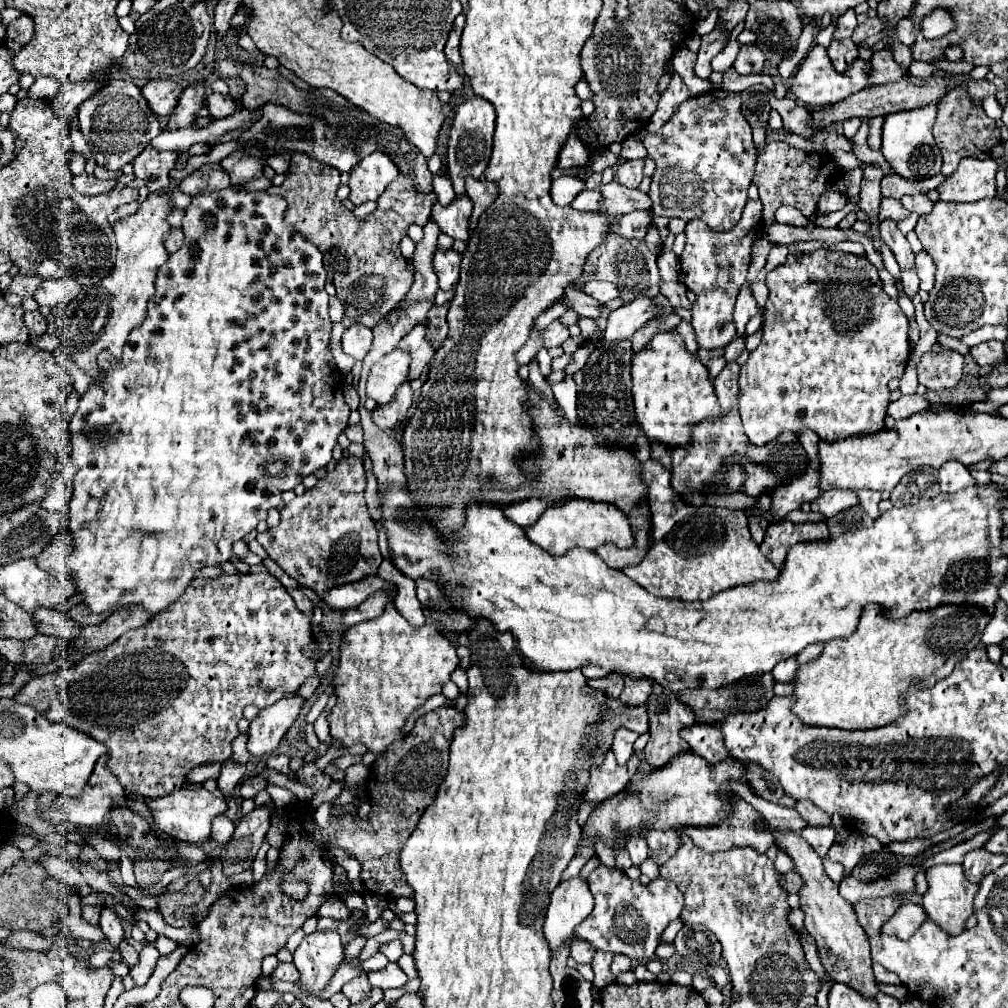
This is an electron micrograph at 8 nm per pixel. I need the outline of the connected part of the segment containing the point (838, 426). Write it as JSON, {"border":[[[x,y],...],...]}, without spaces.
{"border":[[[815,249],[811,253],[799,253],[799,251],[791,251],[787,255],[787,261],[779,267],[775,267],[773,271],[767,273],[765,285],[769,289],[769,299],[765,305],[765,321],[763,321],[763,337],[761,343],[755,351],[751,351],[749,361],[741,367],[741,375],[739,375],[739,389],[741,389],[741,397],[739,397],[739,411],[741,411],[741,419],[743,419],[743,427],[745,427],[745,435],[749,437],[749,441],[753,445],[765,445],[769,441],[773,441],[781,429],[789,429],[793,433],[797,433],[801,427],[809,427],[811,431],[815,431],[821,439],[827,439],[829,443],[835,443],[837,439],[847,439],[847,437],[855,437],[855,435],[869,435],[869,433],[877,433],[883,429],[883,419],[885,419],[885,409],[889,405],[889,389],[887,383],[893,377],[901,377],[905,371],[905,365],[909,361],[909,353],[911,353],[911,345],[909,345],[909,323],[905,313],[901,311],[901,307],[897,305],[897,301],[889,299],[889,295],[883,291],[883,283],[879,279],[877,267],[869,263],[869,259],[865,255],[849,255],[849,253],[841,253],[841,251],[831,251],[831,249]]]}

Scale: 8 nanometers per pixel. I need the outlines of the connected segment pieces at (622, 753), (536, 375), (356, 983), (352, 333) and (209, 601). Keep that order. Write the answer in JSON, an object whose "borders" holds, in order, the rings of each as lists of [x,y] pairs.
{"borders":[[[[623,727],[617,731],[617,735],[615,735],[615,739],[613,739],[611,751],[615,753],[619,765],[625,765],[625,763],[631,759],[631,755],[635,753],[635,751],[633,751],[633,743],[635,743],[637,737],[639,737],[639,735],[637,735],[635,731],[629,731],[629,729],[623,729]]],[[[536,361],[531,362],[528,380],[531,385],[541,390],[552,404],[557,403],[557,400],[553,395],[551,385],[548,383],[546,378],[541,375],[538,362]]],[[[361,973],[359,977],[347,981],[341,989],[341,993],[351,1001],[351,1003],[361,1003],[367,999],[367,993],[371,991],[371,983],[367,981],[367,975]]],[[[351,325],[341,337],[341,345],[347,355],[363,361],[367,351],[371,349],[371,339],[373,339],[371,329],[367,329],[363,325]]],[[[237,573],[237,575],[221,575],[219,579],[197,577],[187,587],[185,595],[181,595],[177,599],[177,603],[173,603],[171,607],[161,611],[161,615],[155,615],[147,625],[127,631],[117,641],[107,645],[103,651],[91,653],[89,657],[85,657],[81,663],[77,663],[71,669],[33,677],[15,695],[15,701],[25,703],[25,705],[33,705],[49,721],[57,721],[57,723],[65,723],[69,727],[75,727],[75,729],[87,733],[89,737],[97,739],[99,743],[107,745],[109,753],[111,753],[109,769],[113,771],[113,775],[117,775],[125,793],[135,793],[135,795],[141,795],[145,799],[157,799],[157,797],[165,797],[165,795],[181,789],[181,783],[185,781],[187,773],[193,767],[207,765],[207,763],[223,763],[231,755],[231,741],[239,735],[237,721],[243,717],[243,709],[247,705],[257,705],[259,709],[265,709],[265,707],[271,707],[273,703],[277,703],[279,699],[297,693],[297,689],[305,683],[305,679],[309,679],[313,675],[315,661],[317,661],[317,657],[305,657],[303,655],[305,649],[313,651],[313,655],[321,655],[319,643],[315,641],[315,637],[311,633],[311,621],[295,607],[293,597],[279,583],[279,579],[275,579],[269,573],[243,573],[243,575]]]]}

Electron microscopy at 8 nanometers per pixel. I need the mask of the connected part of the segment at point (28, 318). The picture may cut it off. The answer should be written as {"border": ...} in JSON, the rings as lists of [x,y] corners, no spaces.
{"border":[[[27,311],[25,313],[25,325],[31,335],[43,335],[47,329],[47,321],[39,311]]]}

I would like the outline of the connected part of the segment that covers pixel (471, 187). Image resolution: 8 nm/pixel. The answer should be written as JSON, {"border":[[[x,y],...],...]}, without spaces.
{"border":[[[465,179],[465,189],[469,193],[469,197],[473,199],[473,215],[469,219],[469,229],[477,227],[477,219],[479,215],[495,201],[497,197],[497,185],[491,181],[479,181],[479,179]]]}

